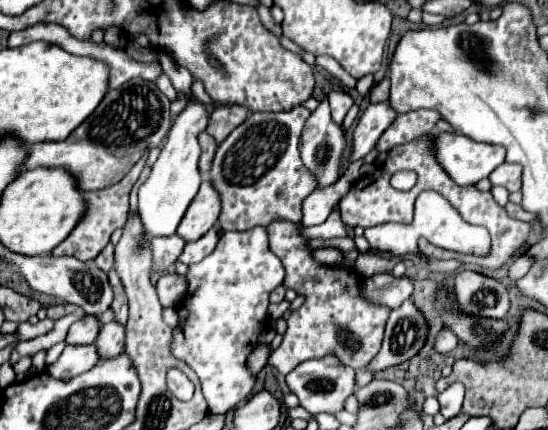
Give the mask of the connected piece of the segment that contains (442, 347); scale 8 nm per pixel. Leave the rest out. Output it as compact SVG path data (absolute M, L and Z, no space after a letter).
M442 330L435 341L435 350L439 353L447 353L454 350L460 341L456 335L448 330Z

